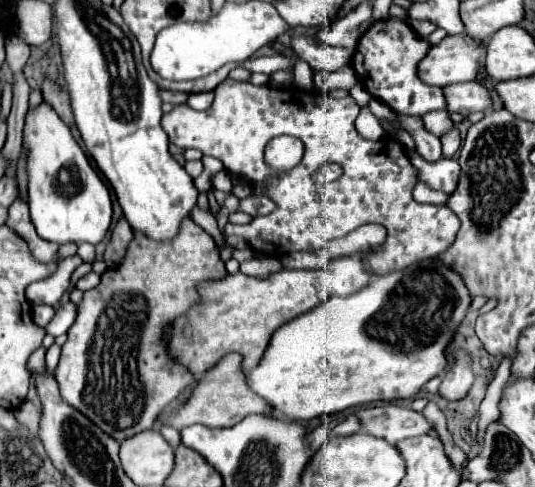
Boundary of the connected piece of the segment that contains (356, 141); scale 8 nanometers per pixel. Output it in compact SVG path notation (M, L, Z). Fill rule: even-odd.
M226 78L216 88L216 100L214 104L204 110L192 110L190 106L182 104L176 106L172 112L162 116L162 128L168 134L168 140L178 148L198 148L206 156L218 158L226 172L238 174L246 178L248 182L266 182L268 184L268 196L278 204L278 208L272 214L258 216L246 226L238 224L226 224L224 232L226 236L240 236L248 242L248 246L270 258L281 258L291 252L306 252L312 248L322 248L328 240L346 236L348 232L356 230L362 224L382 224L388 230L388 238L382 248L378 248L368 264L374 264L380 268L380 272L394 272L398 268L408 268L410 264L416 264L418 260L426 260L432 256L438 256L444 252L456 238L456 232L460 228L458 216L448 206L434 206L434 204L420 204L412 198L412 188L418 182L418 170L410 164L408 154L402 146L398 146L394 140L366 140L356 132L356 118L358 118L360 106L354 102L352 96L346 98L324 98L318 94L304 92L300 88L272 88L272 86L254 86L250 82L236 82ZM280 134L296 136L304 144L304 158L302 162L276 176L276 170L266 166L264 162L264 148L266 144ZM326 164L338 164L342 168L342 176L336 182L330 182L326 186L314 184L314 172Z

